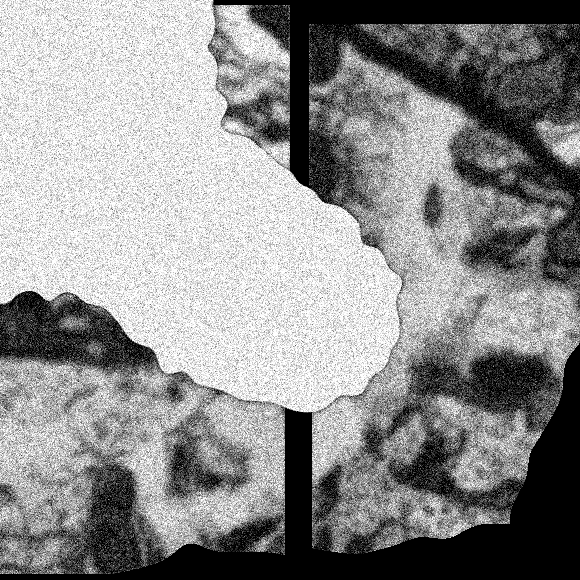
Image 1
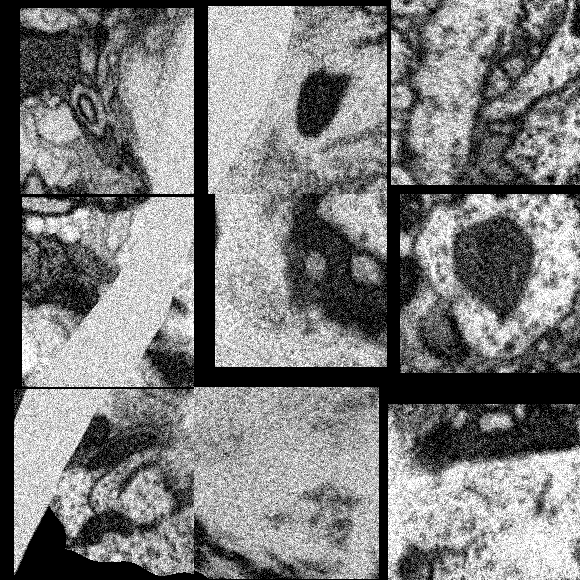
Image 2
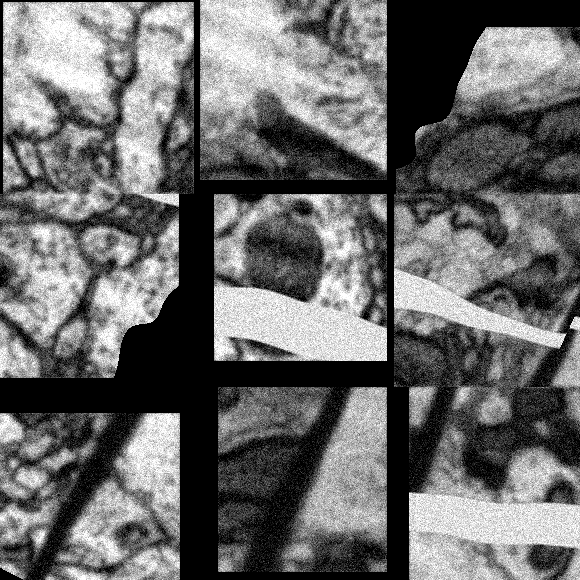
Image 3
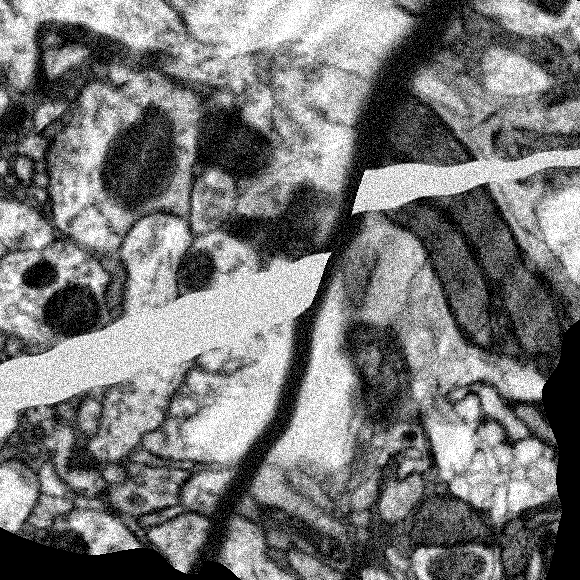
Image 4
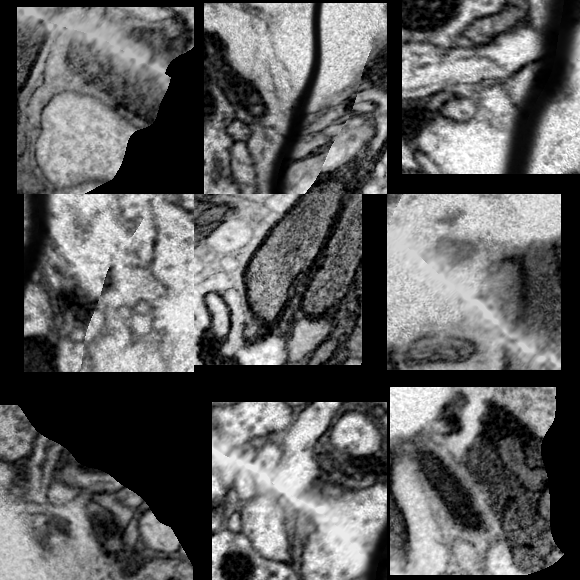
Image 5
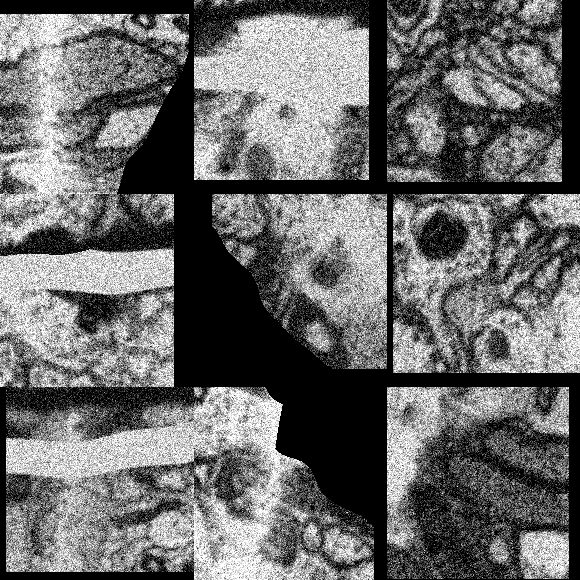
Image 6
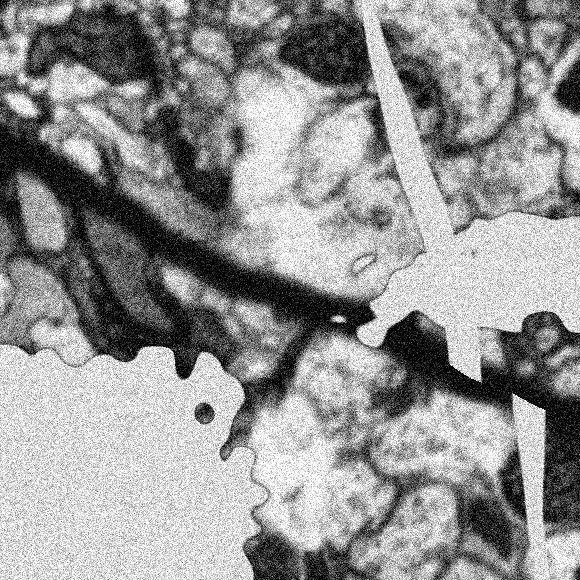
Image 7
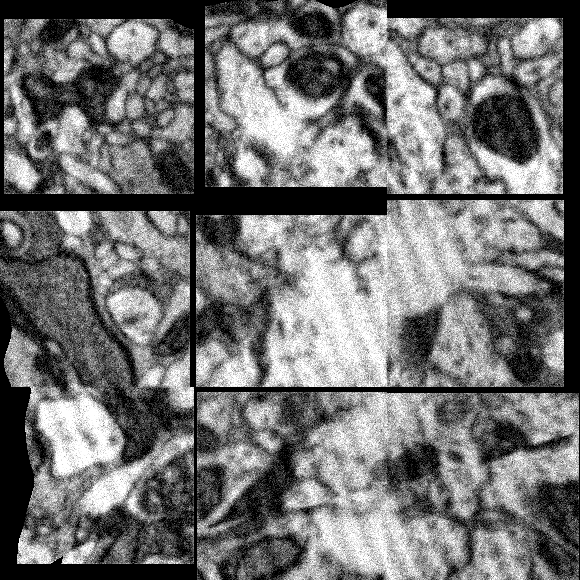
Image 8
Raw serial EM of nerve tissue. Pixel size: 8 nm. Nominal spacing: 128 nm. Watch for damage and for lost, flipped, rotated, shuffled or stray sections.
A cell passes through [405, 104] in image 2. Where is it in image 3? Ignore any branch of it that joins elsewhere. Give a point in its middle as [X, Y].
[123, 65]

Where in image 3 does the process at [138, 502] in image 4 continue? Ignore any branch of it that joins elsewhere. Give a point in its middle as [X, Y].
[68, 162]

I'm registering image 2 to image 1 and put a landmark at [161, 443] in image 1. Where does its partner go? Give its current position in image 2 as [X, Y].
[369, 506]

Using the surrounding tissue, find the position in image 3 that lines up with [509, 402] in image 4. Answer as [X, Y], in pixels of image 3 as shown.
[450, 204]

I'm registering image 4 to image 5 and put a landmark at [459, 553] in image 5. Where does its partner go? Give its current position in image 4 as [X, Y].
[490, 95]

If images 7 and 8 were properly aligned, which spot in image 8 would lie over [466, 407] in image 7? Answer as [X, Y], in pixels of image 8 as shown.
[519, 464]

